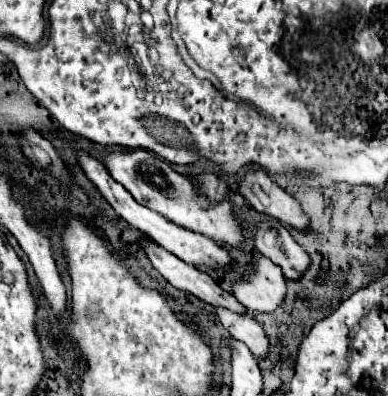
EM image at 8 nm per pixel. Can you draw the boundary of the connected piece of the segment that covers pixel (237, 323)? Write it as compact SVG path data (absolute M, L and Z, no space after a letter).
M216 307L216 315L218 315L220 323L226 327L226 331L230 335L234 335L234 339L248 345L248 349L254 353L254 357L266 355L268 337L252 313L238 315L234 311L224 311L224 307Z

